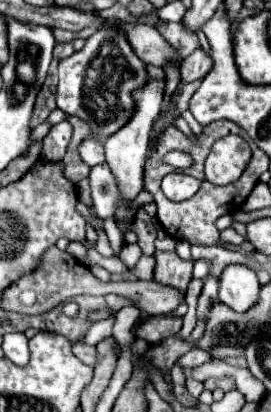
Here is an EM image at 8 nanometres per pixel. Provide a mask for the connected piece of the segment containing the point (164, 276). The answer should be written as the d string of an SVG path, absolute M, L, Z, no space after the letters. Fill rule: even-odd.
M156 251L154 255L156 255L154 281L162 285L170 285L178 291L186 291L192 279L192 261L182 261L174 251L170 253Z

